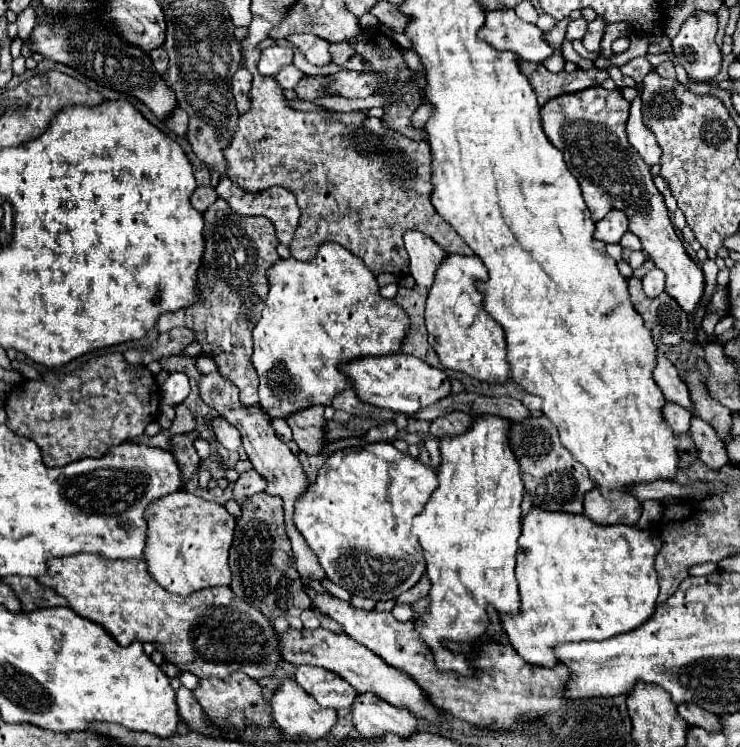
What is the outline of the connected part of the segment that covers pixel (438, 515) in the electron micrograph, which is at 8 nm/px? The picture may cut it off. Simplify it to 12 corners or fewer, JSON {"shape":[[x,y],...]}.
{"shape":[[509,419],[441,437],[413,517],[431,579],[417,633],[473,643],[517,613],[521,467]]}

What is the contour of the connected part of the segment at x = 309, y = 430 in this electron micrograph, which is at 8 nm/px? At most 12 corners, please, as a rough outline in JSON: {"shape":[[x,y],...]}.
{"shape":[[323,405],[293,413],[287,425],[307,455],[325,445]]}

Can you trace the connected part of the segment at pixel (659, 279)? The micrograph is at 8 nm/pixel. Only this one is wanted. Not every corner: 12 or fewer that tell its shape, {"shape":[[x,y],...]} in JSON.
{"shape":[[653,269],[643,277],[643,293],[657,297],[665,289],[665,275]]}

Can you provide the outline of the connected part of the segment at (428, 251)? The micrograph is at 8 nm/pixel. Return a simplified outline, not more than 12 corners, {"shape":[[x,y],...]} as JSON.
{"shape":[[405,231],[411,275],[429,289],[445,251],[421,231]]}

